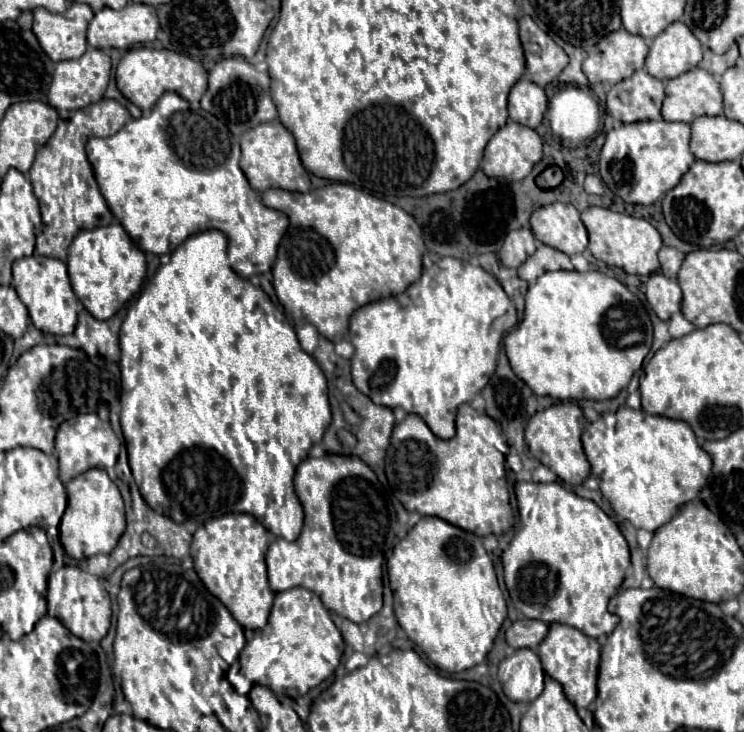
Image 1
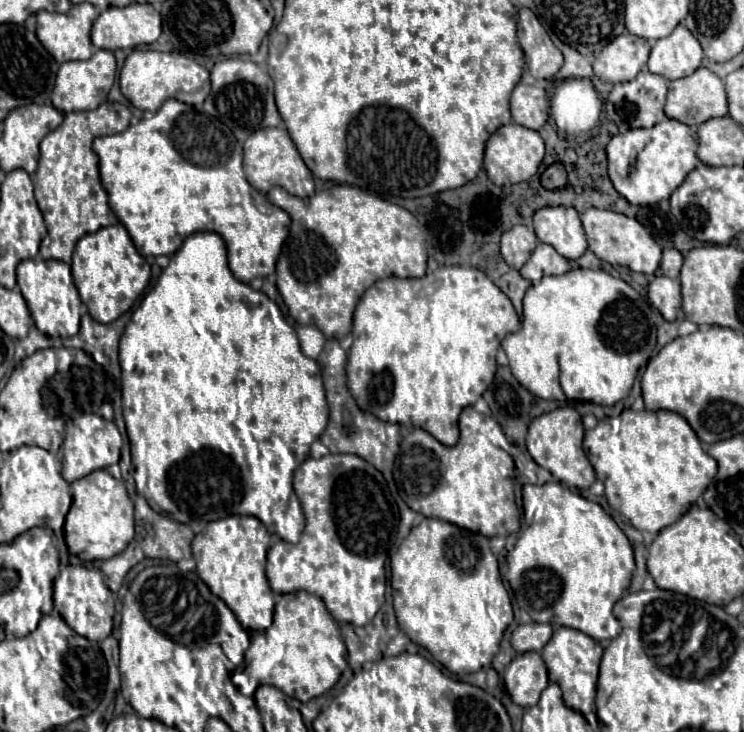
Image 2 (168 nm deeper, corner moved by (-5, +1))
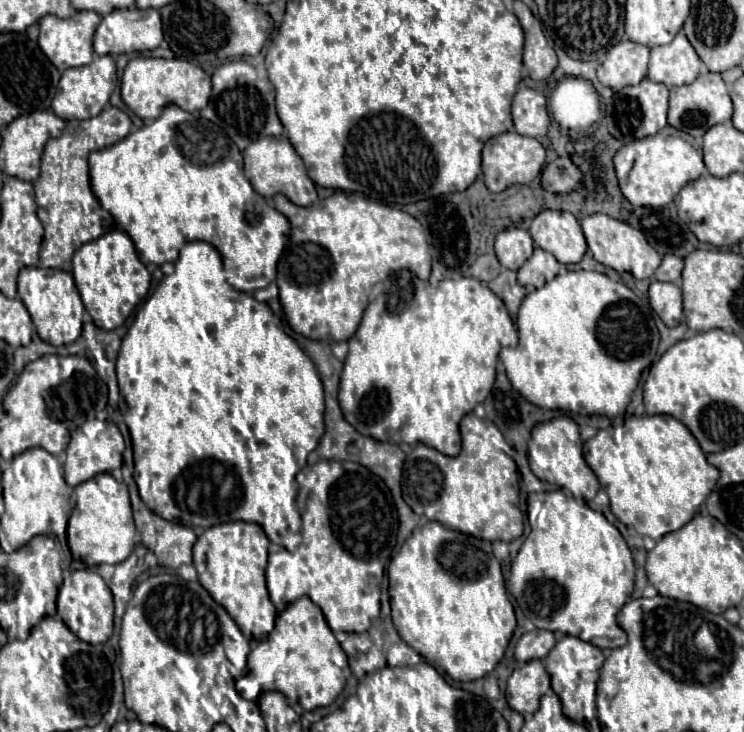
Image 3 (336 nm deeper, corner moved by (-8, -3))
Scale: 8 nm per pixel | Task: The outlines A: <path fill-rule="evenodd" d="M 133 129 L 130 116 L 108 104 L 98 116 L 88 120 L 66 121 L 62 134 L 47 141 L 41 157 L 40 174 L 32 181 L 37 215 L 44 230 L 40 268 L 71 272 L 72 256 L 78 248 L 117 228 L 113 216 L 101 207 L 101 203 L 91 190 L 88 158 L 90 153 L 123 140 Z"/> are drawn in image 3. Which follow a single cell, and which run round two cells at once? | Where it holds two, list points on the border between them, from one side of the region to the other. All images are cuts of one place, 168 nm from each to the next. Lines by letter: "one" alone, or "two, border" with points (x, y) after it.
A: one

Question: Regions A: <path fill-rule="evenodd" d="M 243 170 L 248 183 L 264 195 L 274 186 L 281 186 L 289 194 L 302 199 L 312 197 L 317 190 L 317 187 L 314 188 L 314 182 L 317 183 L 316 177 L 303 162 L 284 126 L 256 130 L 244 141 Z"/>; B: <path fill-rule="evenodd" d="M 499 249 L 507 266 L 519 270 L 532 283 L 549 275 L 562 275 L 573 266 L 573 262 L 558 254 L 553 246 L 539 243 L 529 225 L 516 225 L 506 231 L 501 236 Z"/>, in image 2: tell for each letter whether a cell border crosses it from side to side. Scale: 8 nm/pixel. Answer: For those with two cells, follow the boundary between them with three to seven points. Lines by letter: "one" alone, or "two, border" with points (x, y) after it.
A: one
B: two, border (538, 242), (529, 257), (519, 268), (519, 271)

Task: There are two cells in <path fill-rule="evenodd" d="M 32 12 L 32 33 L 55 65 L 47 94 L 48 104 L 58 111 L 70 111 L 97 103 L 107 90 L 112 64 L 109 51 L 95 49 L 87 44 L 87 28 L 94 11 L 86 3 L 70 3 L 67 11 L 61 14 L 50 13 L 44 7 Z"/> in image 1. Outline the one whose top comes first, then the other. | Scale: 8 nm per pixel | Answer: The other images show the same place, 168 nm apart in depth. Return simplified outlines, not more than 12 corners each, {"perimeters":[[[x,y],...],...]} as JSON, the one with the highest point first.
{"perimeters":[[[94,11],[33,12],[32,33],[56,65],[88,49]],[[109,51],[58,61],[47,102],[84,109],[104,97]]]}

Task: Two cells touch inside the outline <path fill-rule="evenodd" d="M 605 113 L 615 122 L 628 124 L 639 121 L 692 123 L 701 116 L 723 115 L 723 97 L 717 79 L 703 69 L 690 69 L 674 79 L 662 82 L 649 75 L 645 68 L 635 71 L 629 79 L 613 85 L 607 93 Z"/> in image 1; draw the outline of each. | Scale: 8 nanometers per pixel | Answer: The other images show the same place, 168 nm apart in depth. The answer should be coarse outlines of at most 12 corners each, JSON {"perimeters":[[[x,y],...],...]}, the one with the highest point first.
{"perimeters":[[[645,68],[613,85],[615,122],[661,121],[664,82]],[[690,69],[664,81],[662,120],[723,115],[717,79]]]}

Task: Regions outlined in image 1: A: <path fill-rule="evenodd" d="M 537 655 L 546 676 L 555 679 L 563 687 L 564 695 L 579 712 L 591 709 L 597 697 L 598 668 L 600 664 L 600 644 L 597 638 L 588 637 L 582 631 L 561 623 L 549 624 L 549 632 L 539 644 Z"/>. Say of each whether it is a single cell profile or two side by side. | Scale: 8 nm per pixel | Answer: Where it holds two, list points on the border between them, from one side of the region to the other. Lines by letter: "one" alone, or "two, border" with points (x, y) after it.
A: one

